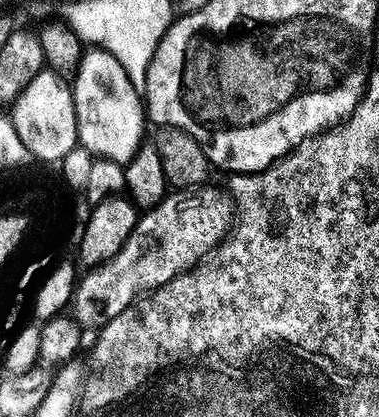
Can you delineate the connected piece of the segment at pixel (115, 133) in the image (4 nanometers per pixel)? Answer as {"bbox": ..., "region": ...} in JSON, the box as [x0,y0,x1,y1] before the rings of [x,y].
{"bbox":[72,50,148,165],"region":[[[97,50],[83,55],[72,84],[77,112],[79,145],[99,159],[127,165],[140,137],[148,127],[148,115],[141,91],[127,79],[120,63],[109,53]]]}

